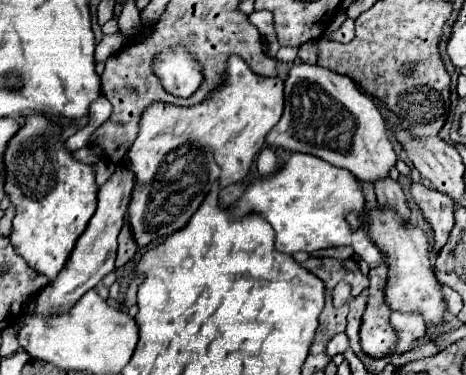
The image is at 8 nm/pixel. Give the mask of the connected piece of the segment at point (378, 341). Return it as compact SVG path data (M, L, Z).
M384 265L370 269L370 297L360 325L360 345L368 357L386 357L398 343L398 333L390 325L390 307L386 303L386 275Z

